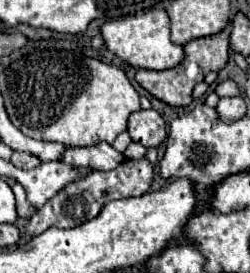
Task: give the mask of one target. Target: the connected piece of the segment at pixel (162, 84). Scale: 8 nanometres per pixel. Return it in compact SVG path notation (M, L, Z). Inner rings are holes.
M231 27L223 29L219 35L213 37L203 37L203 39L193 39L191 43L185 45L185 59L175 65L173 69L165 69L165 71L147 71L147 69L139 69L135 75L135 81L149 91L155 99L173 105L173 107L187 107L193 101L193 87L205 79L205 75L209 71L219 71L227 65L229 61L229 31Z

